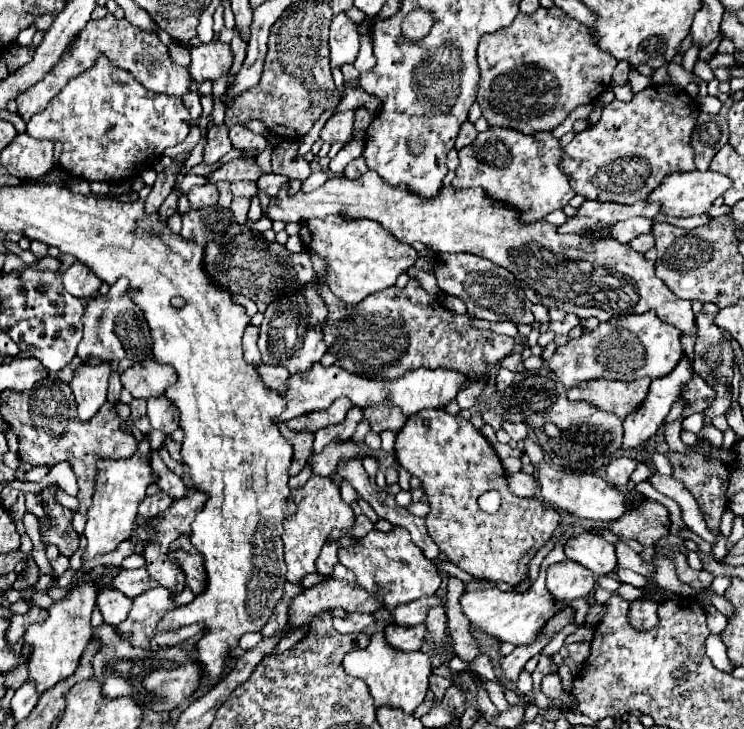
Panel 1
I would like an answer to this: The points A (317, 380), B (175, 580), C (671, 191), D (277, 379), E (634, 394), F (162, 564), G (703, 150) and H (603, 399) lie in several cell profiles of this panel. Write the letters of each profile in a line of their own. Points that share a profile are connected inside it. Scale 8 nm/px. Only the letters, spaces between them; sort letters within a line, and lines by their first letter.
A
B F
C
D
E H
G

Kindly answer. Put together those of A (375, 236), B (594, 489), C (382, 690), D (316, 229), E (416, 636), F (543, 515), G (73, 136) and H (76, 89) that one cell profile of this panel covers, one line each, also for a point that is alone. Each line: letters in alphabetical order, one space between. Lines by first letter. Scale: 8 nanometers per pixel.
A D
B
C
E
F
G H

